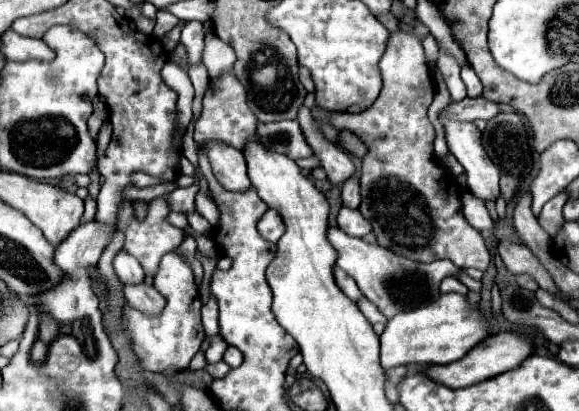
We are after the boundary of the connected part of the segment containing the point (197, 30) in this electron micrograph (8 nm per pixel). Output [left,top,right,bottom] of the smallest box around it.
[181,22,203,64]

